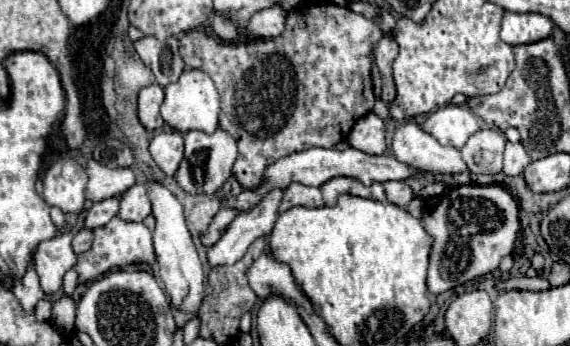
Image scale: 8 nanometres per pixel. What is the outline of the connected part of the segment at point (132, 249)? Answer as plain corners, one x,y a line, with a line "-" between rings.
118,216
112,218
106,226
94,230
92,248
78,256
74,270
78,272
78,284
86,284
90,280
100,278
112,268
124,268
130,264
154,264
156,254
152,248
152,232
142,222
124,222

